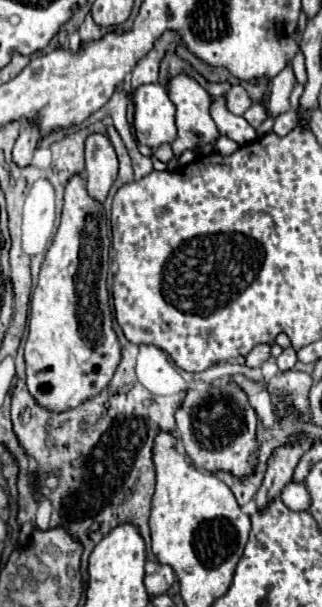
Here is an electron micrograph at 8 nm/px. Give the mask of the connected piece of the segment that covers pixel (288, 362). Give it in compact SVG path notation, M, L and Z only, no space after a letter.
M294 348L282 350L282 354L276 358L276 362L278 362L278 368L280 368L280 370L290 370L290 368L294 368L294 364L296 364L296 350L294 350Z

